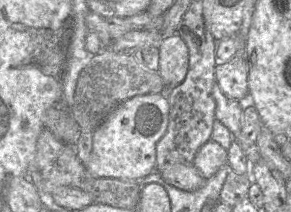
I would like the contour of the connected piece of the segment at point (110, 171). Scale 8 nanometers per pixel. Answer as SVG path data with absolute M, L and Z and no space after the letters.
M166 90L132 97L117 108L93 131L93 147L89 161L84 165L96 178L117 178L140 180L156 170L156 146L167 131L169 123L169 102Z

